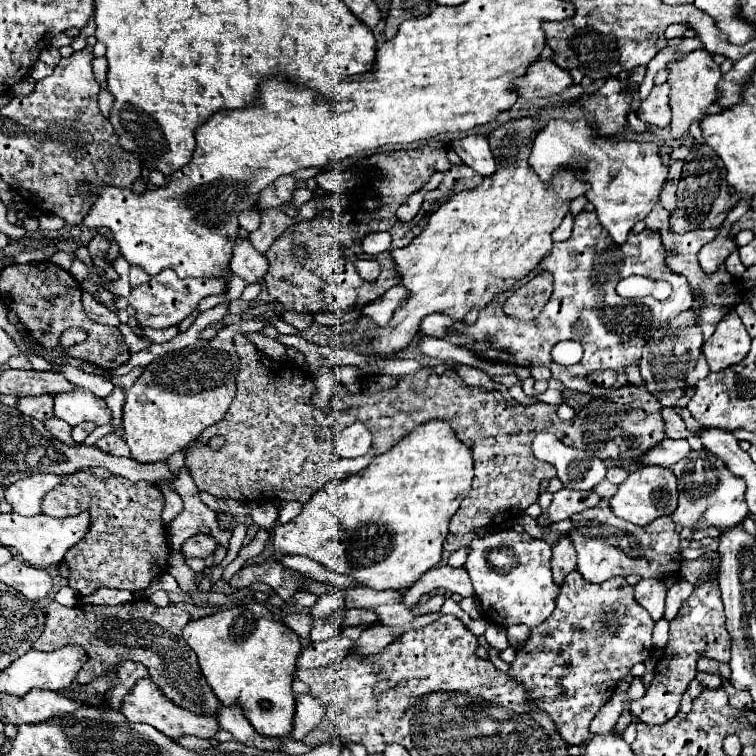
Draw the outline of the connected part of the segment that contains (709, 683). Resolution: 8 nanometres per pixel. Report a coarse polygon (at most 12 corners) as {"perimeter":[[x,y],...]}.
{"perimeter":[[698,672],[696,680],[704,688],[720,688],[721,677]]}

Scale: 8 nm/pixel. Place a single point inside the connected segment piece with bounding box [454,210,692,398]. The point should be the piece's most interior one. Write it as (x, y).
(584, 306)

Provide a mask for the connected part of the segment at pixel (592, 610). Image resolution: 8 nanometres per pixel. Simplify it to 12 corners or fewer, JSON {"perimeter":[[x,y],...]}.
{"perimeter":[[574,570],[508,676],[566,744],[634,664],[652,616],[624,576]]}

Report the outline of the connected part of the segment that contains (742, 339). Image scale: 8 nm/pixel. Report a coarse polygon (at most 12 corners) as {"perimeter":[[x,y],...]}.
{"perimeter":[[732,310],[704,342],[710,370],[744,360],[750,334]]}

